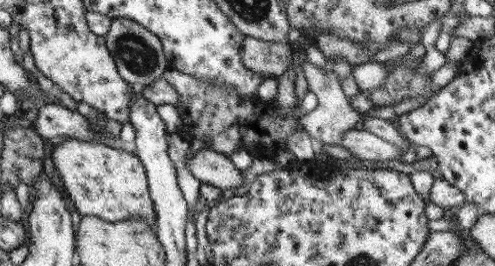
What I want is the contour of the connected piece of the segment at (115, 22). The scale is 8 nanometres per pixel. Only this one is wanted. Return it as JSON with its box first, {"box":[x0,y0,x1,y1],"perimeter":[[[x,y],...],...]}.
{"box":[104,18,169,87],"perimeter":[[[111,18],[111,28],[104,39],[116,62],[120,77],[132,87],[144,87],[160,79],[169,68],[161,42],[152,37],[148,29],[135,21],[126,18]]]}

